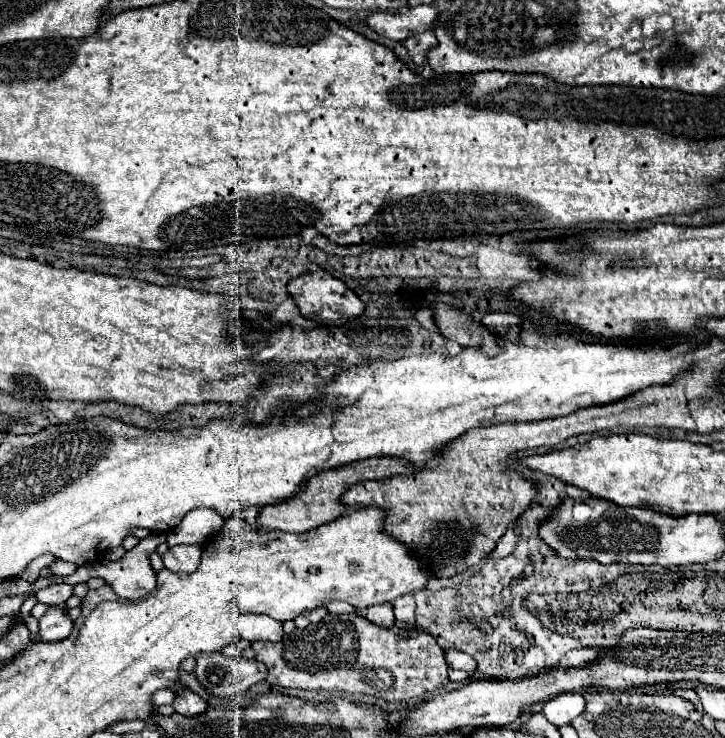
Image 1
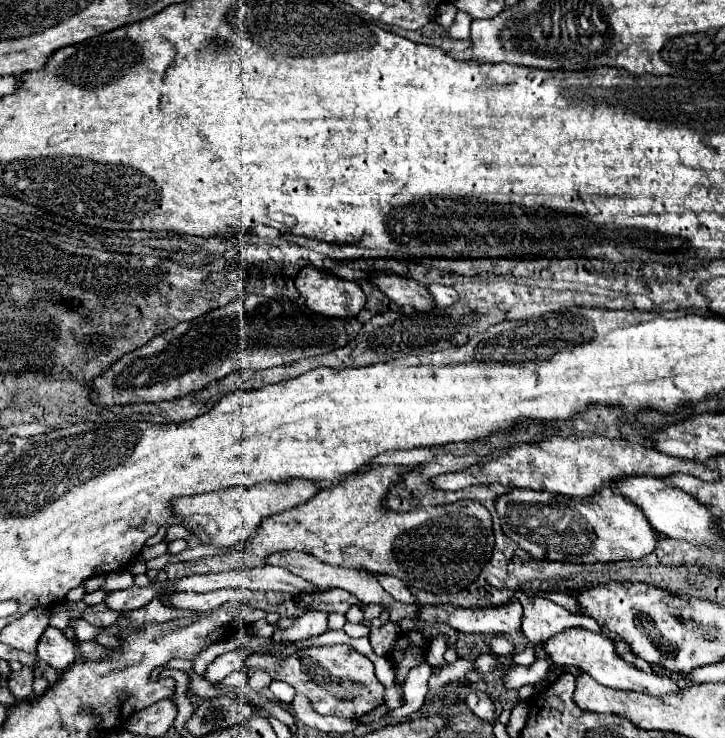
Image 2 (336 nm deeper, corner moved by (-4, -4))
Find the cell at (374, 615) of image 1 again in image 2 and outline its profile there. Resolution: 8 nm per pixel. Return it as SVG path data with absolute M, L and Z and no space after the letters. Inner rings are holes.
M387 622L379 628L371 626L371 634L369 634L369 640L371 640L371 646L375 650L375 654L379 656L387 656L391 652L391 644L395 642L395 638L401 636L401 628L395 624L395 622Z

